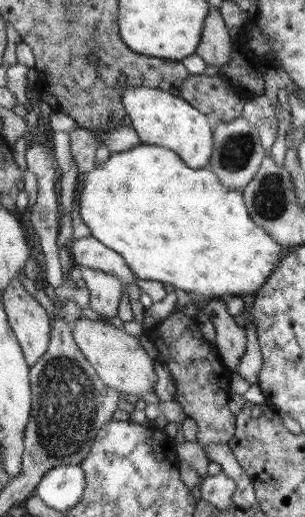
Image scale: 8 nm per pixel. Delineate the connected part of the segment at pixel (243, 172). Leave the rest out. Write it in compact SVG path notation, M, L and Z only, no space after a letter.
M243 117L227 121L213 122L213 154L207 168L211 169L224 187L231 190L243 190L257 174L266 150L261 144L259 131Z

